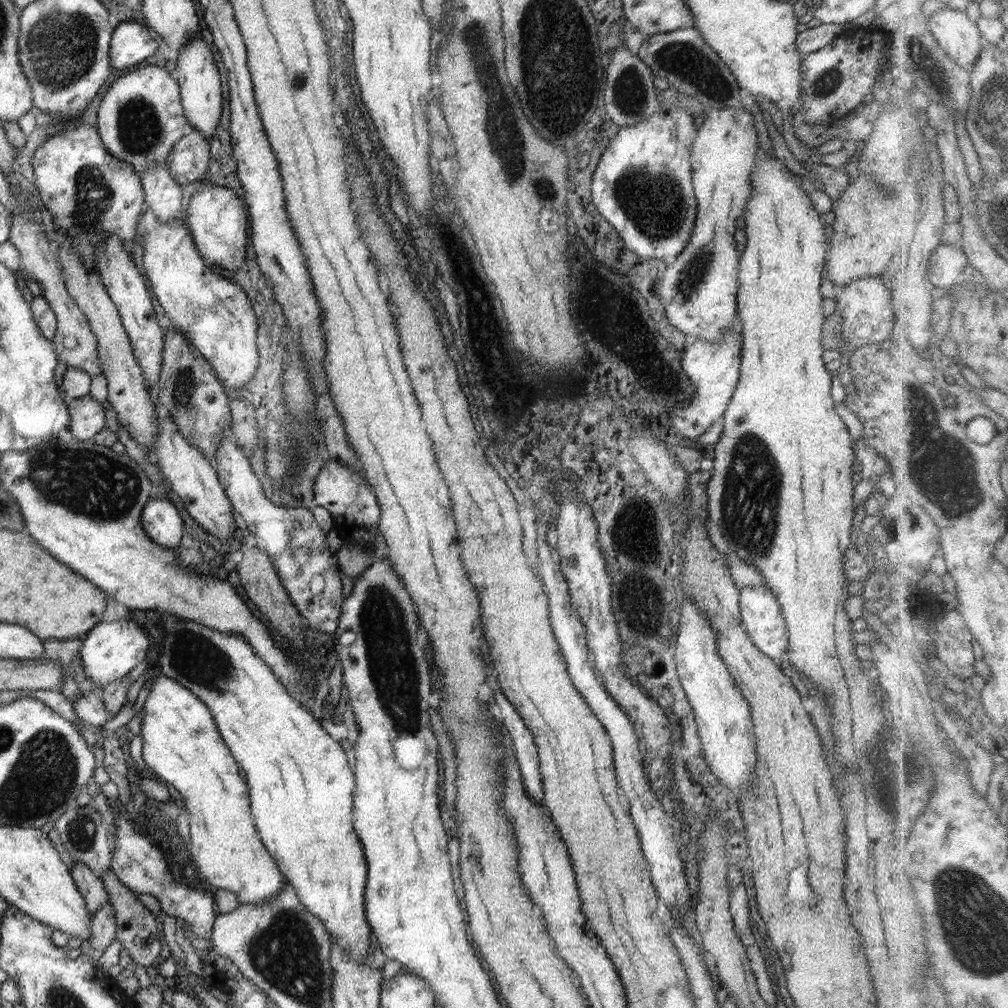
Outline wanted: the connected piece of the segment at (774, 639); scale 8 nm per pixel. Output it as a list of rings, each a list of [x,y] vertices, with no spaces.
[[[765,585],[740,587],[739,607],[741,610],[741,619],[743,627],[750,635],[751,641],[756,648],[777,665],[789,662],[787,648],[789,636],[787,633],[787,624],[781,615],[781,607],[774,593]]]

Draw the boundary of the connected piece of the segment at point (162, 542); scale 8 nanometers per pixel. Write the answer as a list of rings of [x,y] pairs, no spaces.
[[[166,495],[150,497],[141,512],[141,525],[150,540],[165,548],[179,547],[186,530],[180,513]]]

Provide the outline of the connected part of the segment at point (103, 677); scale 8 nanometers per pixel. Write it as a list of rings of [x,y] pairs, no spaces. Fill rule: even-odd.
[[[128,615],[115,621],[99,622],[84,635],[83,643],[84,648],[79,651],[79,654],[84,666],[84,674],[97,684],[97,688],[103,688],[127,676],[144,658],[151,655],[150,650],[152,650],[138,621],[129,619]]]

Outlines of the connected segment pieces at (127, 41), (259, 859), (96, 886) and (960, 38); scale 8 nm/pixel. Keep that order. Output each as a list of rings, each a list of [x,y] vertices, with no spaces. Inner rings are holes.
[[[121,22],[109,42],[109,59],[114,70],[138,66],[140,62],[159,53],[159,38],[144,22]]]
[[[157,668],[152,672],[151,677],[148,682],[150,682],[150,693],[147,696],[147,701],[144,702],[143,711],[144,718],[141,719],[141,730],[143,747],[142,756],[144,762],[158,774],[162,781],[171,784],[176,791],[182,796],[186,804],[186,811],[190,817],[190,842],[188,844],[188,849],[194,859],[194,862],[198,869],[206,878],[206,882],[210,884],[211,888],[218,890],[219,888],[224,890],[230,890],[238,896],[239,904],[251,904],[250,906],[262,906],[268,899],[279,893],[279,890],[283,887],[286,881],[285,876],[280,872],[276,861],[272,859],[272,856],[268,853],[268,850],[262,845],[259,838],[258,832],[255,827],[254,818],[251,814],[250,800],[249,800],[249,787],[244,778],[240,776],[239,764],[236,759],[232,756],[232,753],[228,750],[228,747],[224,744],[218,729],[216,728],[215,720],[213,719],[210,709],[204,704],[193,692],[190,692],[188,688],[182,686],[177,680],[166,676],[166,674],[160,672]]]
[[[72,861],[71,875],[74,876],[74,882],[86,902],[86,909],[92,919],[104,902],[109,900],[109,894],[100,876],[94,874],[86,865]]]
[[[948,7],[930,18],[932,32],[948,54],[963,67],[973,70],[984,51],[980,45],[982,30],[966,11]]]

